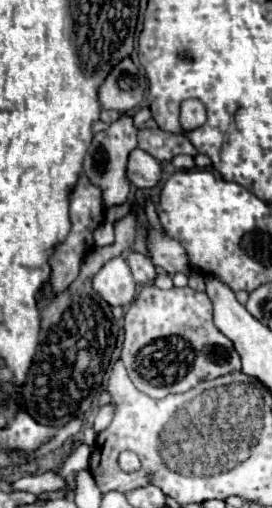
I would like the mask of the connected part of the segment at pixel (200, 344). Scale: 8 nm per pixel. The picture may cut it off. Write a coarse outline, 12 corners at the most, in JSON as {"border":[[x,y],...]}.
{"border":[[142,287],[122,361],[154,399],[240,369],[208,295]]}

